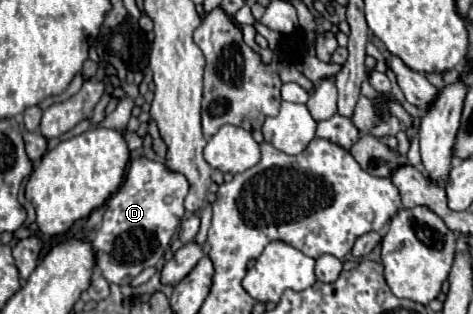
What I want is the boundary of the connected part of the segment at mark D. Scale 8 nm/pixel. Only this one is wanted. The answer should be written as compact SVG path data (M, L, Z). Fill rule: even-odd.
M138 157L130 163L126 181L108 199L100 227L94 231L90 245L96 255L96 267L102 277L114 285L130 285L142 269L156 265L176 233L184 217L184 197L190 185L178 171L170 171L164 163Z

